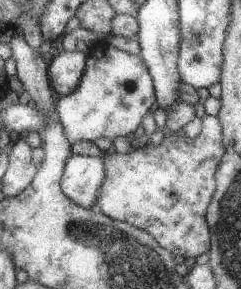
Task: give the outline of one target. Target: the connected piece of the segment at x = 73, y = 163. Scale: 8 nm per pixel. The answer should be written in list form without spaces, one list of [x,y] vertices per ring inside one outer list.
[[[71,155],[67,160],[62,180],[63,194],[82,208],[93,209],[99,186],[105,180],[103,159],[86,155]]]

